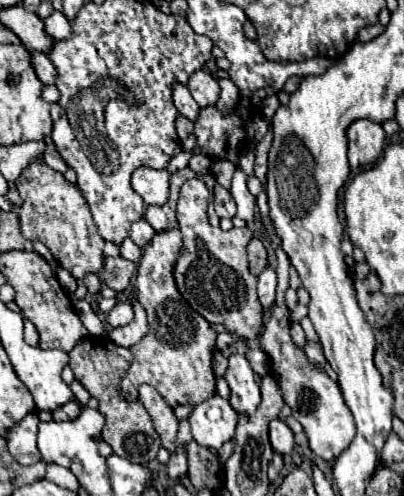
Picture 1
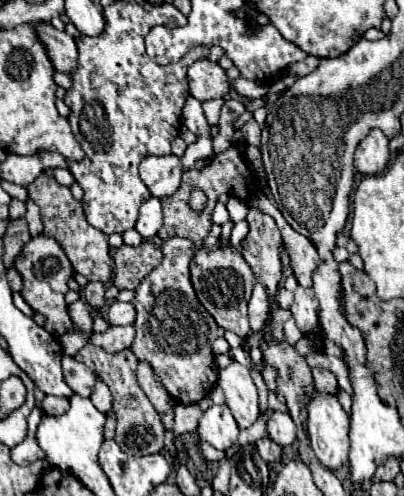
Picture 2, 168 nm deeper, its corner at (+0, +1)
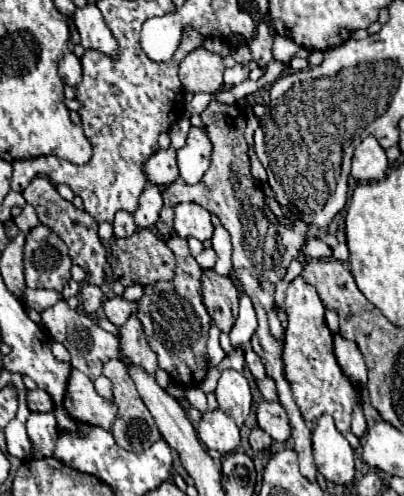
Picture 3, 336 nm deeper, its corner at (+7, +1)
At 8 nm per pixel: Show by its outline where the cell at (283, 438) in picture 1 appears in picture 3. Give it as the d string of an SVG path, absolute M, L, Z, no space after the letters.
M262 400L256 408L256 416L258 416L258 426L268 432L274 440L278 442L286 442L290 436L290 422L288 422L288 414L282 408L280 402L266 402Z

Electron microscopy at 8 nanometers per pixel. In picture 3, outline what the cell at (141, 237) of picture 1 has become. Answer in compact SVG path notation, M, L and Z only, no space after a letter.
M148 184L140 196L140 206L134 212L134 222L138 228L154 228L162 210L162 192L156 184Z

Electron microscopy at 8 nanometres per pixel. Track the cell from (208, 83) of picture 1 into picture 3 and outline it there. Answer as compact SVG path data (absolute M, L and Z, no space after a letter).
M202 46L192 50L180 62L180 80L184 90L190 94L218 92L222 88L222 72L224 72L222 56L208 52Z

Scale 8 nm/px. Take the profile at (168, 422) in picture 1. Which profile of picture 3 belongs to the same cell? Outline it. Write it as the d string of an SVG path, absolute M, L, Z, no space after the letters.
M132 312L128 322L120 328L120 348L128 362L144 366L144 370L148 370L148 374L156 372L156 368L158 368L156 354L152 352L152 348L146 342L146 336L144 336L144 330L142 330L142 324L140 324L136 312Z

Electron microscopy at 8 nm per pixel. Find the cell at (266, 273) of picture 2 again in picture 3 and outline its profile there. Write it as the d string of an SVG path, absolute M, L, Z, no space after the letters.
M212 100L208 108L200 114L204 132L210 138L212 144L212 154L210 154L210 168L202 176L202 180L194 186L184 184L182 178L172 182L162 190L164 198L164 208L160 212L160 220L156 222L156 230L160 232L162 238L172 236L172 214L174 206L180 202L196 202L204 206L208 212L216 214L222 222L222 226L230 232L232 240L232 264L234 264L234 274L242 286L242 292L252 300L254 310L258 314L258 328L252 336L252 348L256 354L260 354L266 374L276 380L280 404L286 408L290 426L292 426L292 438L294 438L294 450L298 452L300 458L300 472L316 480L316 466L312 458L312 442L310 442L310 428L306 426L300 410L296 410L296 402L292 398L292 390L288 390L288 382L284 382L284 366L280 366L280 342L272 338L268 330L268 312L274 308L274 286L278 280L284 278L288 264L292 258L298 256L298 252L304 246L306 240L306 230L308 226L304 224L302 218L294 218L288 214L292 226L282 226L278 218L272 214L268 204L264 202L264 192L262 184L250 174L250 160L248 160L248 146L244 140L244 128L246 128L246 116L244 110L238 104L222 104L218 100Z

